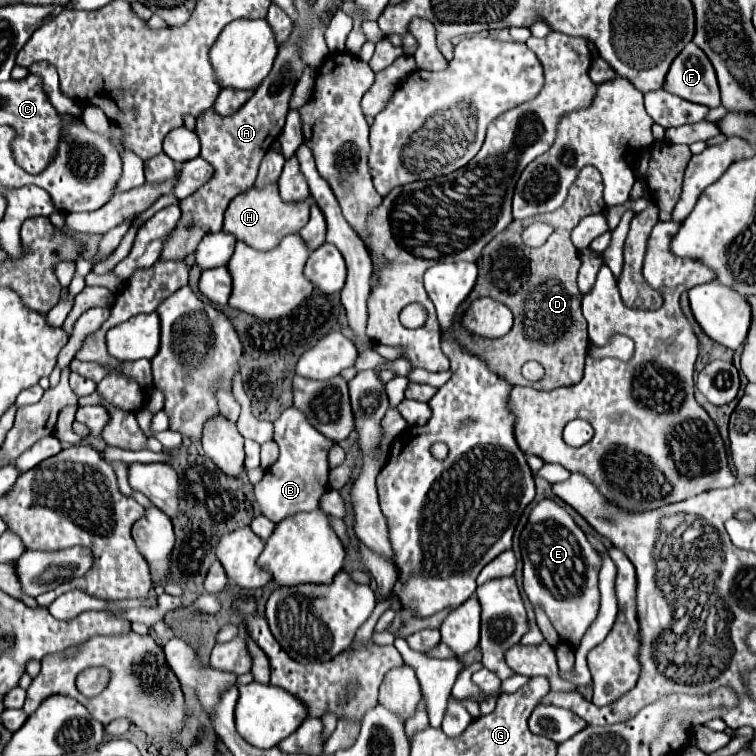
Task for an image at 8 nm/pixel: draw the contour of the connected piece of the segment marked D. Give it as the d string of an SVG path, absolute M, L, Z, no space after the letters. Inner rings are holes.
M584 166L578 174L578 178L574 180L574 184L570 186L570 192L568 192L568 198L566 202L554 210L554 212L548 212L548 214L540 214L540 216L534 216L534 218L528 218L528 220L514 220L504 232L500 232L496 238L492 238L492 242L486 244L486 248L482 250L482 258L478 260L478 282L476 282L476 288L472 290L472 294L468 296L468 300L462 304L460 312L462 314L470 302L478 300L478 298L494 298L498 302L502 302L504 306L508 306L514 314L514 326L512 330L502 336L502 338L482 338L482 336L476 336L476 334L470 334L460 326L456 326L456 334L458 334L458 340L460 344L464 344L472 354L478 354L480 358L484 358L494 372L498 372L500 376L504 376L510 384L514 386L532 386L532 388L538 388L538 390L554 390L554 388L560 388L560 386L572 386L572 384L578 384L582 380L582 370L584 370L584 354L586 354L586 346L588 346L588 332L586 332L586 320L582 316L582 308L580 308L580 300L582 300L582 294L578 290L578 270L580 270L580 254L576 250L576 246L572 244L570 240L570 234L572 230L576 228L576 224L588 216L588 214L600 214L604 212L604 200L602 200L602 176L600 172L594 168L594 166ZM532 222L546 222L546 224L552 224L554 226L554 234L548 238L548 242L540 248L530 248L530 246L524 246L520 234L522 230L532 224ZM528 360L536 360L544 366L546 374L542 380L538 382L528 382L522 374L520 374L520 368L524 362Z

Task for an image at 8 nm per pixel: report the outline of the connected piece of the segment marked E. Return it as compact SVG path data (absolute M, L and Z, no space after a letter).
M542 500L532 508L528 524L520 534L520 550L524 560L524 592L528 600L532 606L544 610L566 644L578 646L600 608L600 552L588 542L572 516L552 500Z

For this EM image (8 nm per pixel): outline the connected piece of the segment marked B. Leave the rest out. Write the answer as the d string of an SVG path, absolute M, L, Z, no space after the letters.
M294 406L284 410L282 416L273 424L273 439L280 446L280 456L266 470L264 478L254 484L254 496L260 506L260 512L268 520L278 524L290 514L318 508L320 498L328 490L328 476L330 476L328 452L332 448L332 440L324 438L324 434L320 434L308 422L308 418L304 418L304 412L296 410Z

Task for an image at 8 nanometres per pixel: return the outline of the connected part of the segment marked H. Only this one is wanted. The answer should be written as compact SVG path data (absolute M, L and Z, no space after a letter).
M270 182L262 188L252 186L246 194L236 196L224 216L224 230L234 234L238 240L248 242L248 246L256 250L272 250L280 244L280 240L292 232L298 232L310 218L310 206L314 198L308 196L300 202L284 202L278 192L278 182Z

